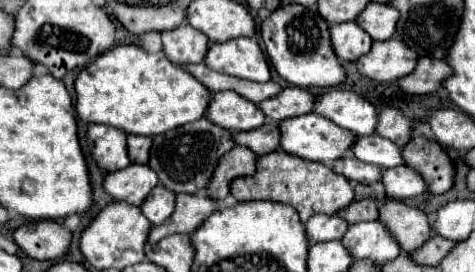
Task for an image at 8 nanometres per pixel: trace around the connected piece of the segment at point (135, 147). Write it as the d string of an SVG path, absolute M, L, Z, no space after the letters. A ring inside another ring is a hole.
M128 136L128 156L130 156L130 162L146 164L148 156L150 156L150 148L152 148L152 138Z

